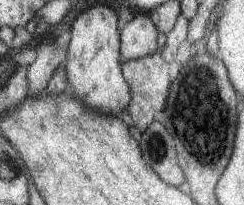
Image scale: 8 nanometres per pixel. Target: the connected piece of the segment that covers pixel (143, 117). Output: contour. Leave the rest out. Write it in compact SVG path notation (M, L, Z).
M157 50L150 56L121 63L121 73L131 94L130 102L128 102L126 109L129 112L132 125L142 133L154 121L154 114L162 111L165 107L165 100L170 85L168 63L160 56L160 52Z

